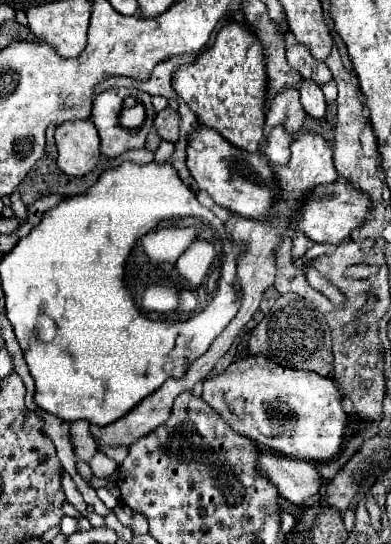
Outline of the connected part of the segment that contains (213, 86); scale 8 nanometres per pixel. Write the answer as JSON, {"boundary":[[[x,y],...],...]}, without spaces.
{"boundary":[[[228,22],[218,32],[214,44],[204,54],[200,54],[194,64],[176,70],[172,86],[178,92],[178,96],[190,106],[190,110],[198,116],[202,126],[218,130],[236,148],[242,148],[246,152],[260,152],[260,146],[264,142],[262,130],[266,120],[266,62],[262,42],[246,24]]]}

